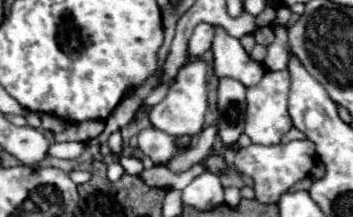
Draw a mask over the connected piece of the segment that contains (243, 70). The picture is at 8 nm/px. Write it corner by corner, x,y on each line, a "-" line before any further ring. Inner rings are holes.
214,25
214,41
212,41
212,53
214,53
214,73
216,77
232,77
244,83
246,87
252,87
262,79
266,73
264,65
254,61
240,41
226,33
224,27

